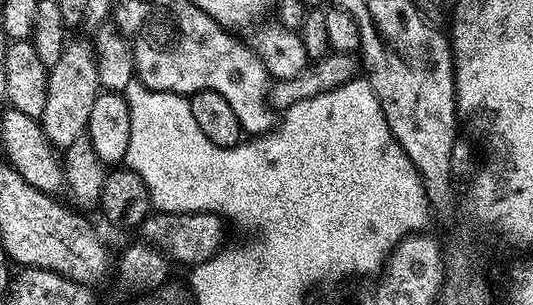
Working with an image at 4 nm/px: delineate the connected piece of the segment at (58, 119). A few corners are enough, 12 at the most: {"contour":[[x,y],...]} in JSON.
{"contour":[[69,37],[48,71],[52,145],[86,133],[101,94],[91,41]]}

